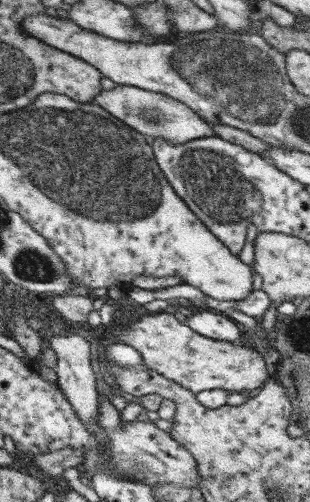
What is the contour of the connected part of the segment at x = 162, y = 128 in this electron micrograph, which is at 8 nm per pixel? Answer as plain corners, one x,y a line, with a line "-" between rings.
115,85
112,90
100,90
92,103
149,141
160,138
172,145
180,145
190,140
215,136
211,126
188,106
159,92
150,92
130,85

